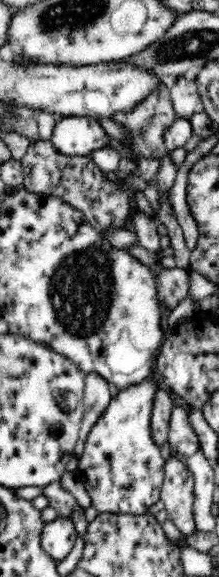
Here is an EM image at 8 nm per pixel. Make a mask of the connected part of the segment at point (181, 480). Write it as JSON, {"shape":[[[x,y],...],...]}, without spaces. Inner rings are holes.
{"shape":[[[175,457],[164,466],[160,500],[169,518],[185,538],[198,529],[193,517],[194,476]]]}

